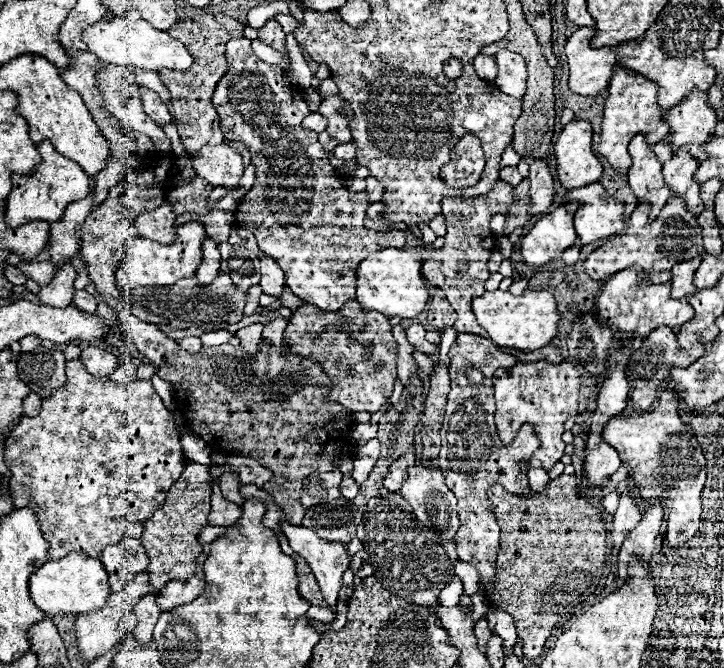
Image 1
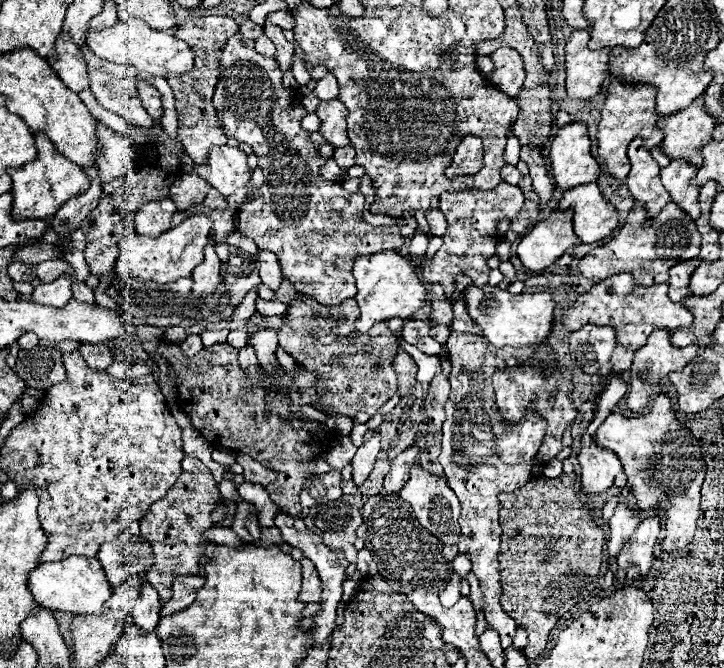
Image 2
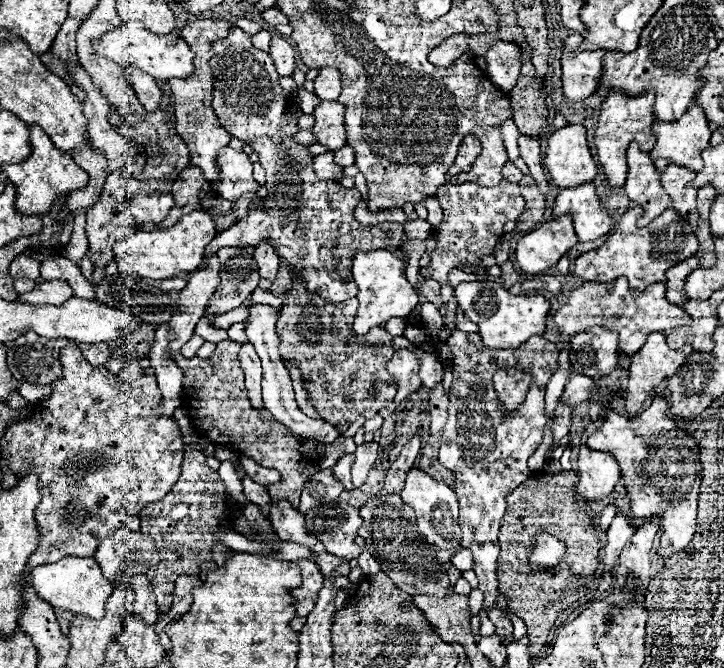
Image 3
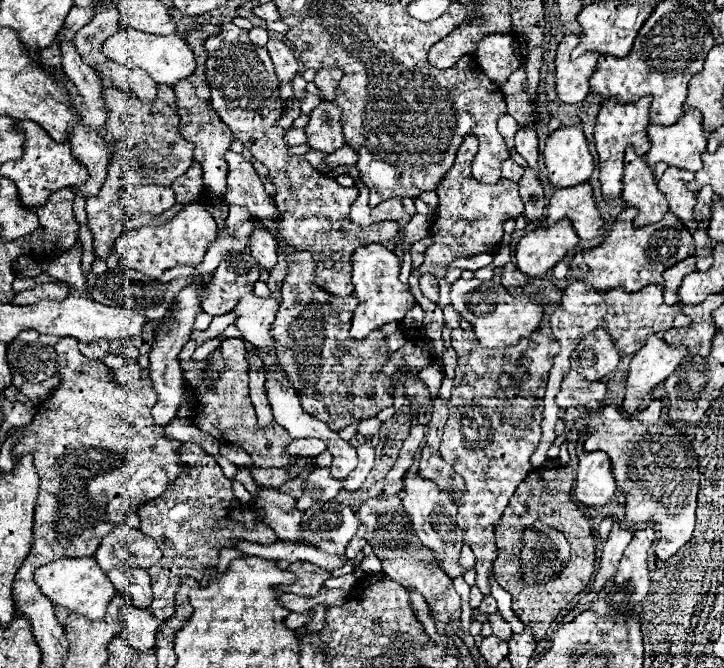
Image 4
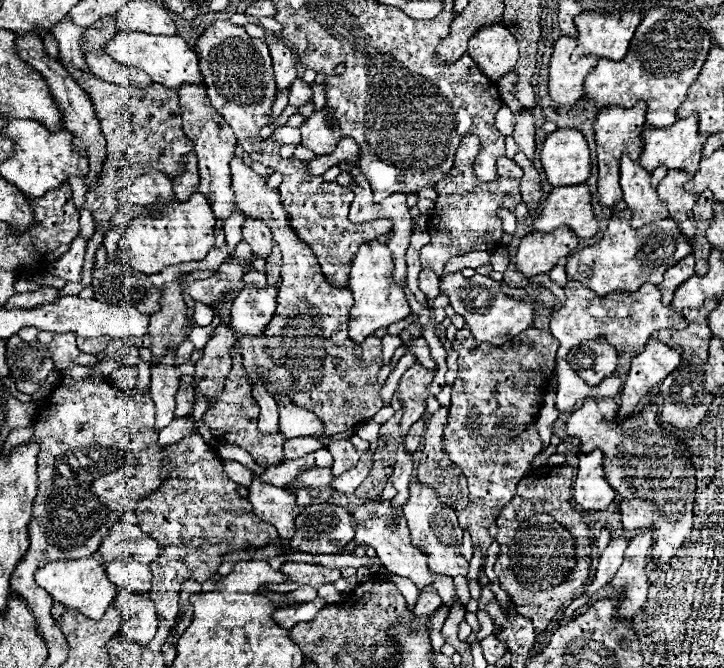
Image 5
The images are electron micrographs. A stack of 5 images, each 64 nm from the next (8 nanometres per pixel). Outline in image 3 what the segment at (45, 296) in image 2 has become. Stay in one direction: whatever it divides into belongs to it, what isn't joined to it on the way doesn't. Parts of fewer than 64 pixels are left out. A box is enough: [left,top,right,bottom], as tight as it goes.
[18,280,72,306]

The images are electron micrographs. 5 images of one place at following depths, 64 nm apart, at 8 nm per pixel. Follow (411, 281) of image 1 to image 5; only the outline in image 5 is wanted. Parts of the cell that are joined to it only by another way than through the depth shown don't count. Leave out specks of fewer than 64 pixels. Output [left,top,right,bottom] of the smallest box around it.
[348,240,410,344]

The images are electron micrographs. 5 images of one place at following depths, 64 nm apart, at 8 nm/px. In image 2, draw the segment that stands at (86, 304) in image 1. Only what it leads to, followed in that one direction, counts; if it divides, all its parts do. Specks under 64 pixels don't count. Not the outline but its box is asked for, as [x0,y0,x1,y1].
[74,282,96,304]

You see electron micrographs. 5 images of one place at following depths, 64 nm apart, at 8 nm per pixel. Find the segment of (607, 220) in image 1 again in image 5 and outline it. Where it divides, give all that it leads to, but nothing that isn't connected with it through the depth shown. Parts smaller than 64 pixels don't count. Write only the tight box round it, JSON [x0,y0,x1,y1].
[534,184,600,238]

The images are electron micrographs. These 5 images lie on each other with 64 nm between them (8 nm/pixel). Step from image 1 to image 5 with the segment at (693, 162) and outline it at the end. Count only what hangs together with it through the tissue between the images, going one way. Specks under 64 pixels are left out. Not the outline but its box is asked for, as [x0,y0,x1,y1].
[658,170,696,218]

